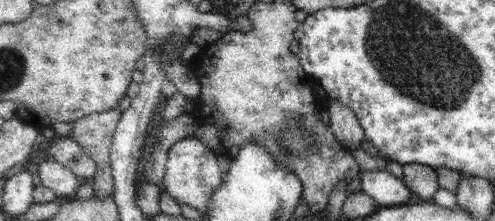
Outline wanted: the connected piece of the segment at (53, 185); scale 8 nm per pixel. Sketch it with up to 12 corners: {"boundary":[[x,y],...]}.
{"boundary":[[54,158],[35,169],[57,196],[74,194],[77,176]]}

